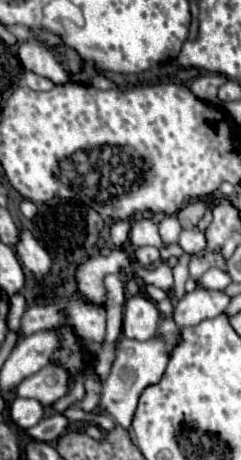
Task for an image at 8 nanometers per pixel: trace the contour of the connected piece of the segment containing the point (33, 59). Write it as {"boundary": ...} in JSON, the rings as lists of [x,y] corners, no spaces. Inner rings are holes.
{"boundary":[[[21,42],[19,44],[19,60],[25,70],[31,70],[39,76],[53,80],[55,84],[65,84],[69,80],[69,72],[55,58],[55,54],[39,42]]]}

